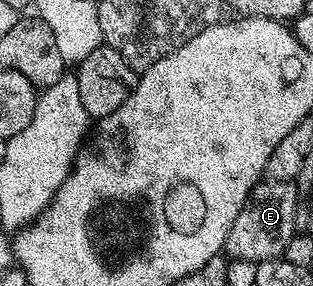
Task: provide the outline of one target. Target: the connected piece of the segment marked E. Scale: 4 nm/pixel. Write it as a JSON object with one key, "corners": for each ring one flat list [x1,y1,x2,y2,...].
{"corners":[[286,180,260,182,241,206,237,218,233,218,233,226,229,226,229,234,223,243,223,252,231,260,260,264,262,260,282,256,285,246,294,235,296,235,294,183]]}

